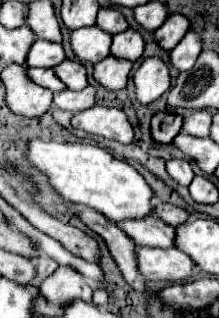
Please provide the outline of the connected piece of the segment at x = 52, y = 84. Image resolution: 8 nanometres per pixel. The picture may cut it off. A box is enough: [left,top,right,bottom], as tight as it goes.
[29,68,67,92]

